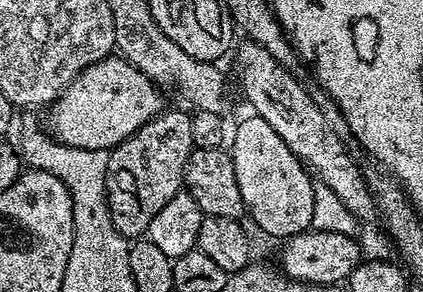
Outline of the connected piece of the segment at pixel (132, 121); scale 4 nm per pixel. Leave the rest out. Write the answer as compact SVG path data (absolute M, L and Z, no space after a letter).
M113 55L86 67L60 92L47 110L46 129L63 145L111 151L165 108L166 102L160 98L160 93L161 86L142 75L138 67L119 55Z

